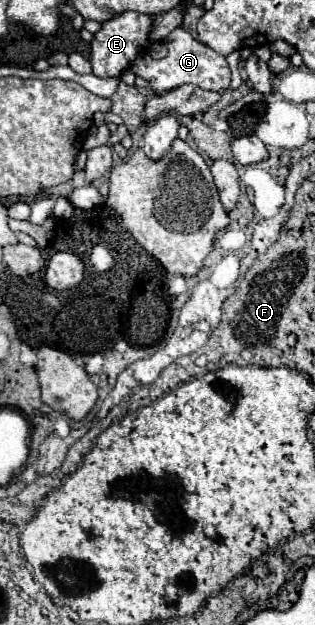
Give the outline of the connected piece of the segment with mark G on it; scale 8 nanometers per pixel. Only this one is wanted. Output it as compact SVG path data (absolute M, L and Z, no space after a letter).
M178 27L168 35L164 43L168 48L168 55L164 59L154 59L149 54L142 53L142 55L138 55L138 59L134 59L134 63L130 63L130 71L138 77L144 77L154 95L162 95L162 93L172 91L172 89L180 87L184 83L192 83L200 89L218 91L218 93L228 89L228 85L230 85L230 67L228 67L226 59L222 55L218 55L216 51L212 51L210 47L206 47L204 43L196 41L192 37L192 33Z

